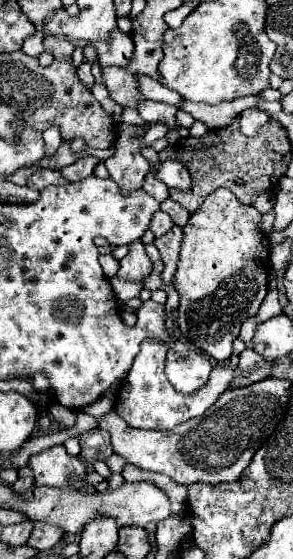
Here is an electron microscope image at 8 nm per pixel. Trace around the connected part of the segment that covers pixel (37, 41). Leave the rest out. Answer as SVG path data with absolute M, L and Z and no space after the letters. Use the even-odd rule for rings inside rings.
M38 27L36 33L24 41L24 45L22 45L22 53L30 55L30 57L38 57L38 55L44 51L44 47L42 47L42 39L44 39L44 33L42 33L42 27Z

